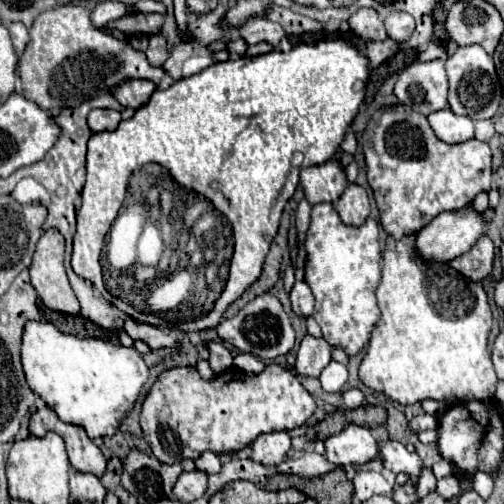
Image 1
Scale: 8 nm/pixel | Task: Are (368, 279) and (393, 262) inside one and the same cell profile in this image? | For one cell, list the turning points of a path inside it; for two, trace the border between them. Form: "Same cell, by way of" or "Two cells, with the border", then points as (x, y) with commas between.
Two cells, with the border (364, 351), (369, 344), (372, 330), (381, 316), (375, 293), (381, 280), (383, 244)

